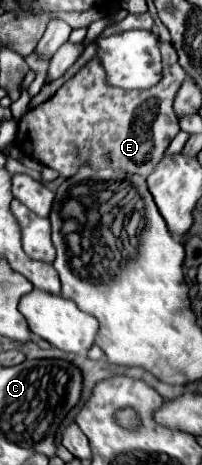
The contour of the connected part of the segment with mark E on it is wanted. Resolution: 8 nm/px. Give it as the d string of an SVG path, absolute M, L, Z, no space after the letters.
M159 41L159 49L161 49L161 61L163 61L163 77L155 87L143 89L143 91L139 89L125 91L121 87L109 85L101 61L97 57L87 61L69 81L63 83L63 87L49 101L37 105L35 109L27 111L21 117L17 125L17 145L21 153L59 171L61 177L65 179L73 177L81 165L89 165L91 169L109 167L115 171L125 171L129 175L149 177L155 165L161 161L173 137L179 133L179 119L173 111L173 99L181 83L185 81L185 71L177 63L177 53L173 45Z

